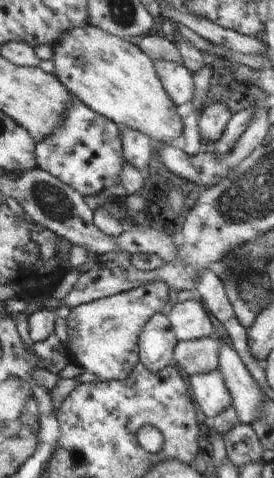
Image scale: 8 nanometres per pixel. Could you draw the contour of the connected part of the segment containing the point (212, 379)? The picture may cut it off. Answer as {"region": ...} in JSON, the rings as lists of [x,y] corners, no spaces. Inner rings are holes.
{"region":[[[218,368],[208,374],[190,376],[188,380],[190,380],[194,404],[198,410],[202,410],[202,414],[208,420],[216,418],[220,412],[224,412],[232,404],[232,396],[230,396]]]}

